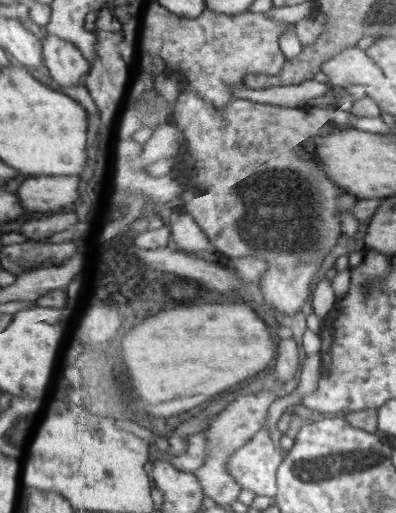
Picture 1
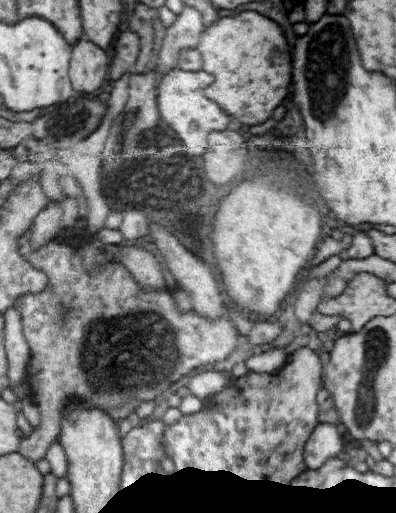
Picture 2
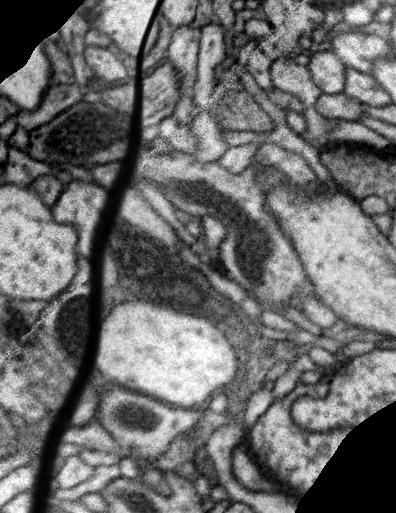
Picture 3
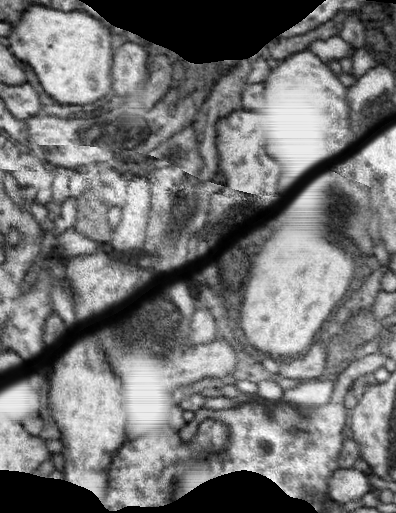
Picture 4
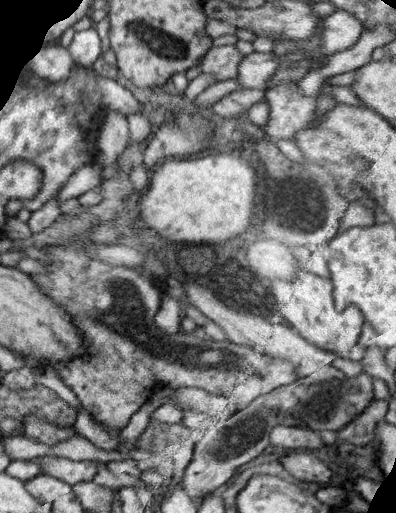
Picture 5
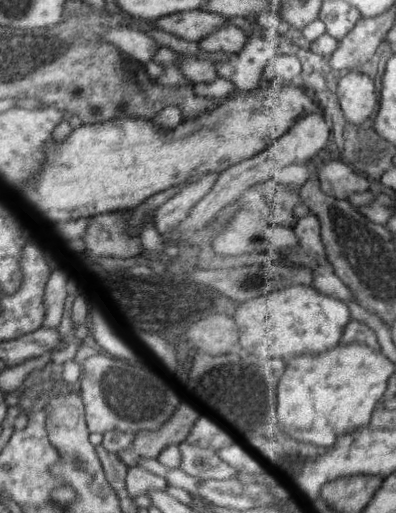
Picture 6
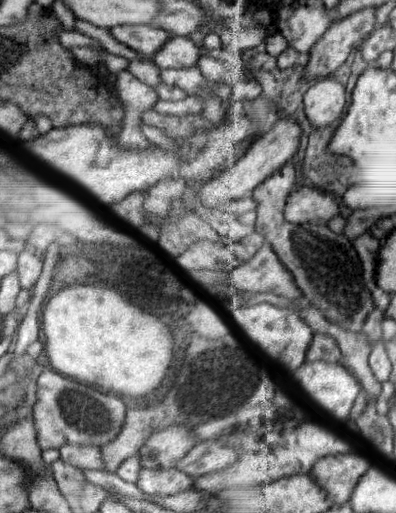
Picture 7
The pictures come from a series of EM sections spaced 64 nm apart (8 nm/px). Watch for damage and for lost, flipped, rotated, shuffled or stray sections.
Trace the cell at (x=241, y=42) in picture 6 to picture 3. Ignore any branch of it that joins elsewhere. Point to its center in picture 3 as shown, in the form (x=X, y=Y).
(x=326, y=69)

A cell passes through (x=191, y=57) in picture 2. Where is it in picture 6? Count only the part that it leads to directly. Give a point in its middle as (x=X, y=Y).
(x=356, y=332)

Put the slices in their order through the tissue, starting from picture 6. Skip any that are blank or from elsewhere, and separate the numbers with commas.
6, 7, 3, 5, 4, 1, 2

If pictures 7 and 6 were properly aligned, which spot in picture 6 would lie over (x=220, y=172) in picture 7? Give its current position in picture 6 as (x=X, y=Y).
(x=265, y=144)

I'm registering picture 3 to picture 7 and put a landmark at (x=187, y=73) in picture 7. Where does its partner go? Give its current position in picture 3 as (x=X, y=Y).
(x=298, y=77)

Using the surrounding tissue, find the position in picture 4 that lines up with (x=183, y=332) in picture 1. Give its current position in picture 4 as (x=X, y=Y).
(x=276, y=274)

